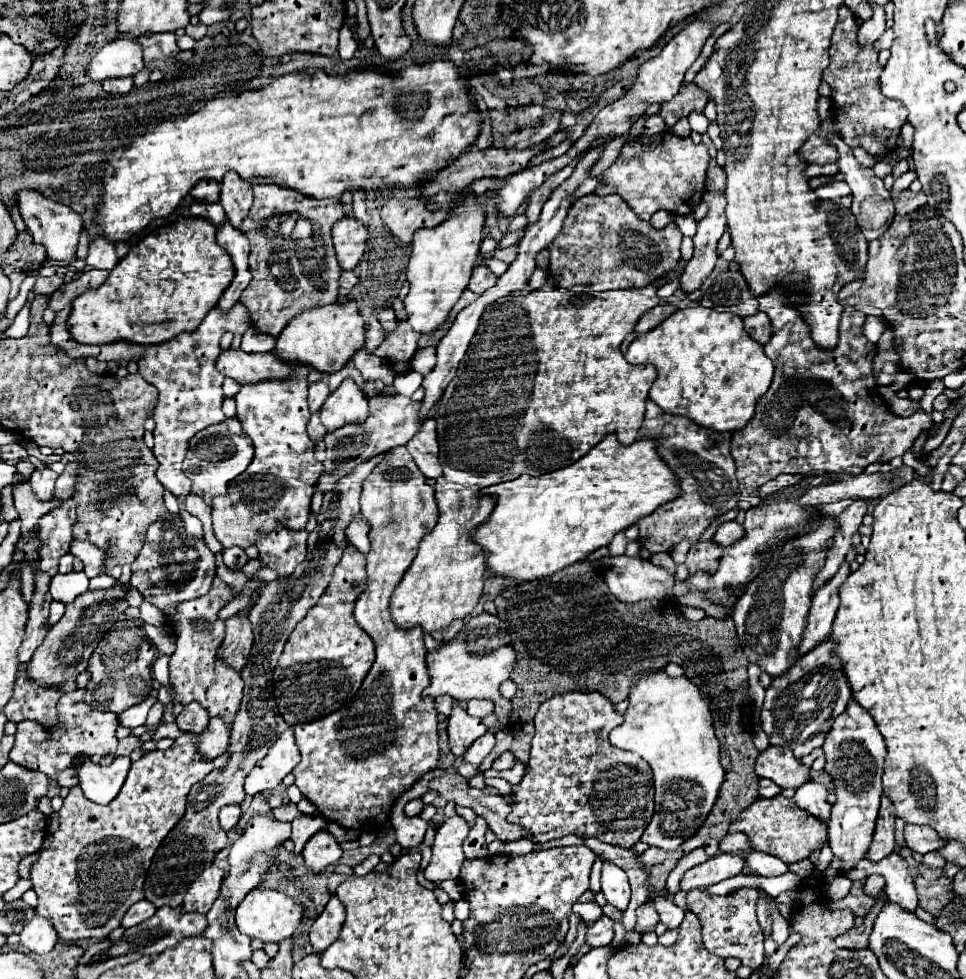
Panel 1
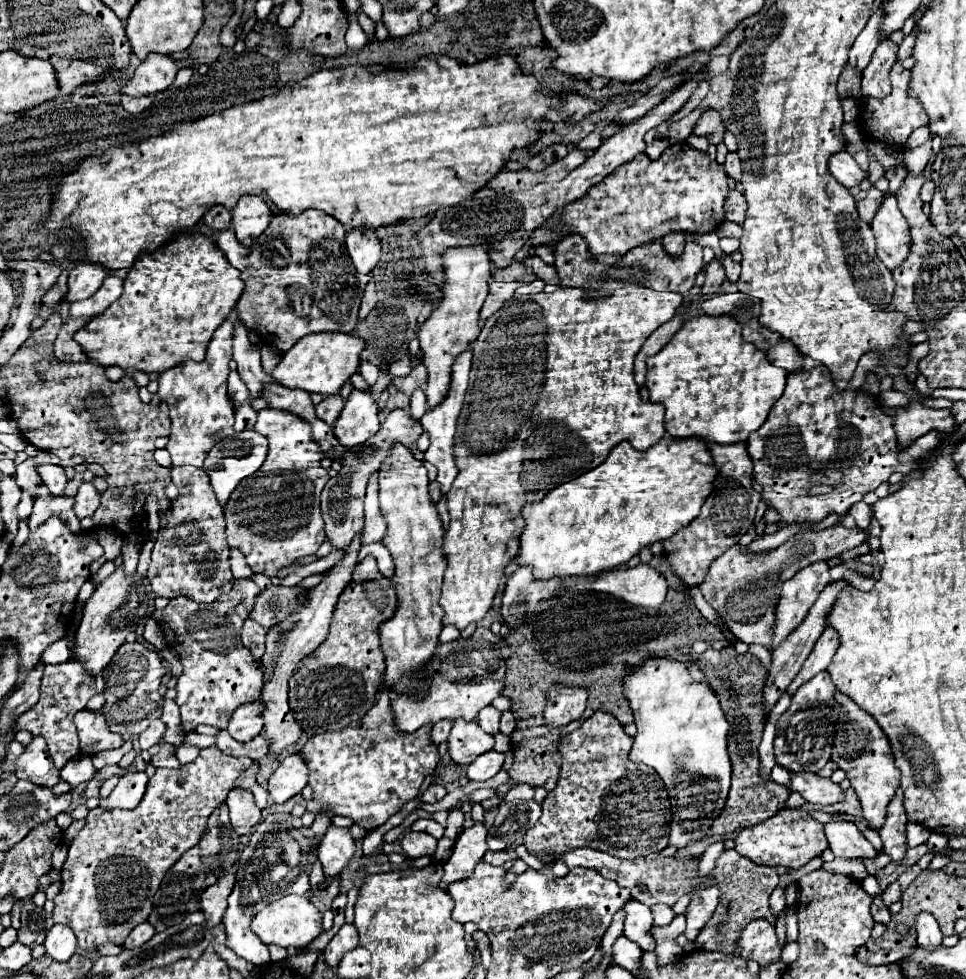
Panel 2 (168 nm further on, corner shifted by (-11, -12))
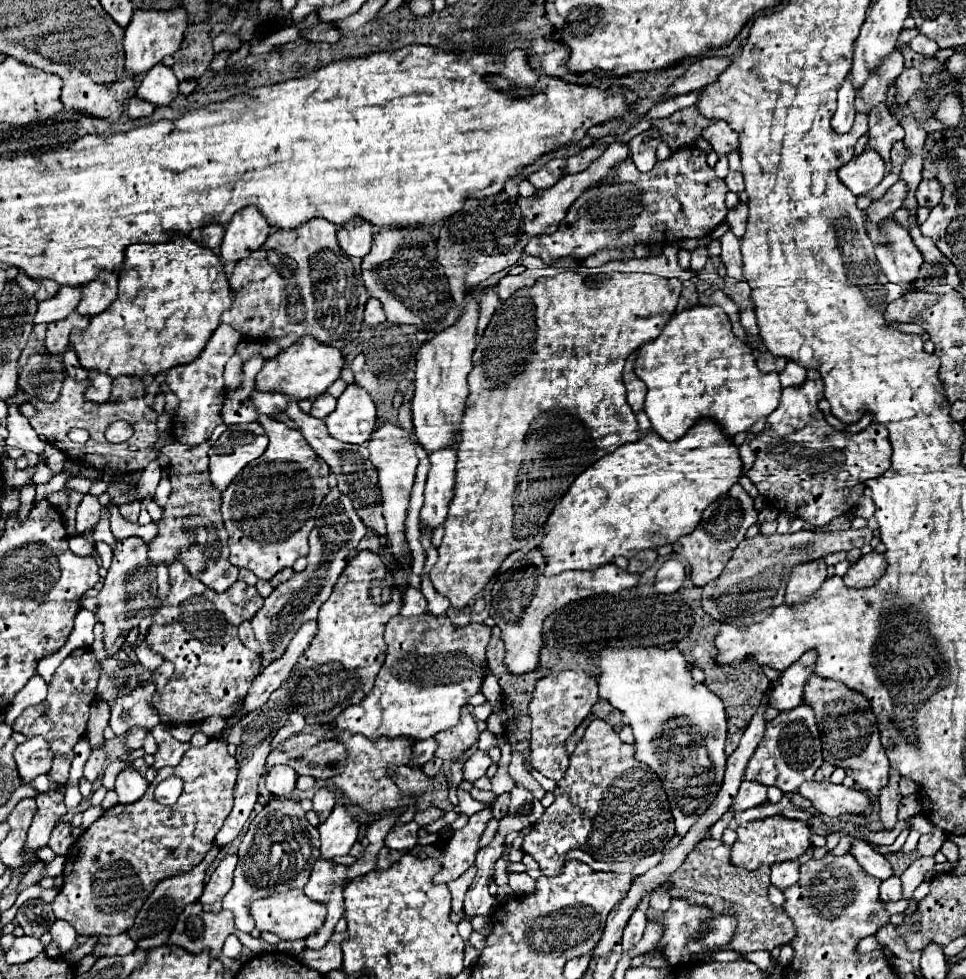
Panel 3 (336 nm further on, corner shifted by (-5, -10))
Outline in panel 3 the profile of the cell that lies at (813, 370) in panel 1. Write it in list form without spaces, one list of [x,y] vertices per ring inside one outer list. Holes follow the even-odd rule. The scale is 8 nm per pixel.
[[[809,370],[807,380],[801,388],[785,388],[781,392],[777,410],[771,416],[767,416],[765,430],[751,440],[751,448],[755,448],[757,458],[753,468],[747,472],[747,478],[753,482],[759,494],[771,502],[771,506],[775,506],[779,512],[791,514],[793,518],[803,518],[813,526],[825,526],[835,516],[851,512],[857,506],[857,500],[863,496],[863,482],[867,478],[881,476],[885,470],[889,470],[891,458],[891,444],[883,426],[871,424],[867,430],[859,434],[845,434],[841,430],[835,430],[825,422],[823,412],[817,408],[817,402],[821,398],[823,382],[817,370]]]

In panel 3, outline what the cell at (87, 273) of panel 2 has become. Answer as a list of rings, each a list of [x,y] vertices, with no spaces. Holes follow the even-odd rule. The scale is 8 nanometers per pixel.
[[[61,286],[53,298],[39,302],[39,310],[35,314],[35,324],[41,324],[41,322],[49,324],[49,322],[63,320],[77,308],[79,298],[81,298],[81,288]]]

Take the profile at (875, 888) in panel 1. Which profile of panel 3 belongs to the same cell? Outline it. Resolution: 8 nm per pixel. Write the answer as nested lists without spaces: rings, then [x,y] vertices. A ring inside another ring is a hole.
[[[897,876],[881,882],[881,900],[883,902],[897,902],[903,898],[903,892],[901,892],[901,880]]]

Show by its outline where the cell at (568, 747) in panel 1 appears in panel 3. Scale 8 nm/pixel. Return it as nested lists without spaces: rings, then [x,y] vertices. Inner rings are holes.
[[[593,720],[571,754],[571,764],[565,776],[557,782],[555,802],[537,820],[533,830],[523,840],[523,852],[533,856],[545,876],[557,876],[557,864],[565,860],[569,850],[583,850],[601,862],[633,862],[643,856],[665,850],[675,836],[673,814],[661,786],[661,780],[647,764],[635,760],[635,746],[621,742],[615,730],[605,720]]]

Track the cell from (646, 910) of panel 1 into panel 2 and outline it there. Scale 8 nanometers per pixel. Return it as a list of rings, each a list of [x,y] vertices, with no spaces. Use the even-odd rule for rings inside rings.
[[[655,904],[651,910],[653,910],[653,926],[667,926],[675,916],[675,912],[665,904]]]

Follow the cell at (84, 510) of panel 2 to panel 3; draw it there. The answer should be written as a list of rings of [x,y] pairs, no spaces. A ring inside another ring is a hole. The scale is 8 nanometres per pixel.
[[[85,494],[83,502],[77,508],[77,532],[85,534],[85,532],[93,532],[97,522],[101,520],[101,504],[95,496]]]

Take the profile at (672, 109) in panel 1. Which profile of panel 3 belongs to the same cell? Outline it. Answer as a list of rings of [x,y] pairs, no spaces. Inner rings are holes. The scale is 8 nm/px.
[[[717,120],[709,128],[705,128],[703,130],[703,138],[711,142],[713,150],[719,156],[727,156],[733,150],[739,150],[739,136],[737,136],[737,132],[723,120]]]

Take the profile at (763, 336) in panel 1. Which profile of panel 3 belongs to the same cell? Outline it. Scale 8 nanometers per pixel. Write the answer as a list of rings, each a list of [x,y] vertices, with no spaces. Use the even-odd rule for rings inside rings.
[[[787,362],[787,366],[785,366],[785,370],[779,374],[779,380],[781,380],[781,386],[783,388],[789,388],[789,386],[801,386],[803,384],[803,380],[805,380],[805,374],[807,374],[807,370],[803,368],[803,366],[799,366],[799,364],[795,364],[795,362]]]

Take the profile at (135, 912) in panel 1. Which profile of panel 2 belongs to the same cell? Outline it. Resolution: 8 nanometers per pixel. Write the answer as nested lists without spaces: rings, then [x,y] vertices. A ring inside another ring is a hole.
[[[141,922],[139,926],[135,926],[135,928],[131,930],[131,934],[127,936],[127,940],[123,942],[123,948],[143,946],[153,934],[155,934],[155,928],[153,928],[149,922]]]

